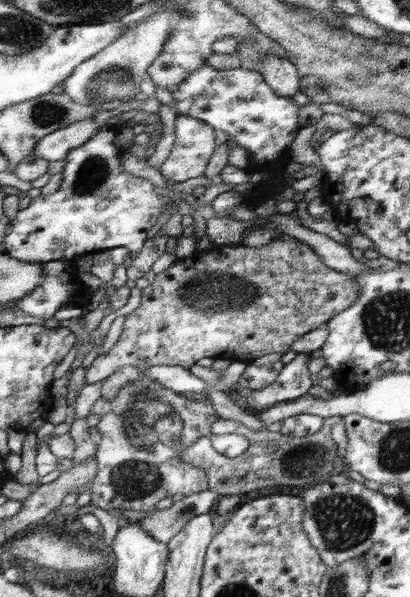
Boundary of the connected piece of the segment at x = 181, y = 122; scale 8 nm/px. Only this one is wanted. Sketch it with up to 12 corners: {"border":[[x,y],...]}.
{"border":[[185,115],[159,169],[174,182],[203,177],[215,130]]}

